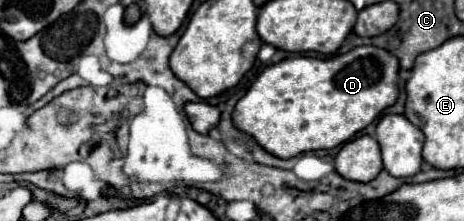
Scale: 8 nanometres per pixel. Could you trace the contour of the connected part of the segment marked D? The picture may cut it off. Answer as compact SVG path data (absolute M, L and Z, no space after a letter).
M374 45L354 47L348 53L332 57L288 57L268 65L236 103L232 123L242 133L256 139L268 153L290 159L306 151L334 149L350 141L358 131L376 121L380 113L398 99L398 59L386 49Z

